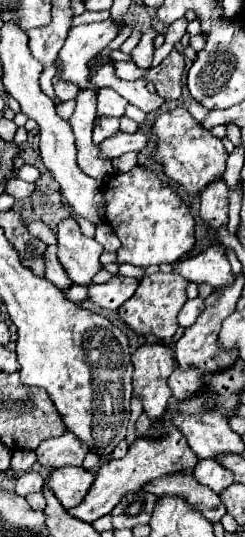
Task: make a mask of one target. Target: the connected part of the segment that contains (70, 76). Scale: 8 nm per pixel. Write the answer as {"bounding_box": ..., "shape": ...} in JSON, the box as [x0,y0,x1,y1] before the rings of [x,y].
{"bounding_box":[52,20,120,92],"shape":[[[112,20],[70,28],[62,50],[58,52],[62,66],[58,68],[58,72],[52,78],[53,84],[64,80],[64,82],[74,82],[80,88],[88,88],[98,92],[99,88],[88,80],[88,74],[90,74],[88,62],[102,48],[106,48],[118,36],[118,32],[120,32],[120,28]]]}

